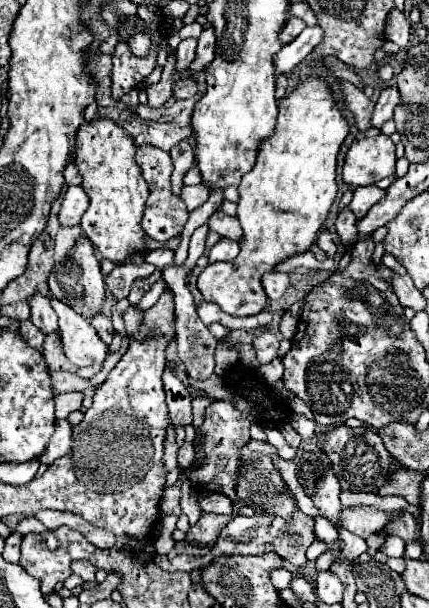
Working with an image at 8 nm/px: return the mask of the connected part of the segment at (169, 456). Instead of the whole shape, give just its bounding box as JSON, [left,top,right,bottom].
[163,429,177,471]

